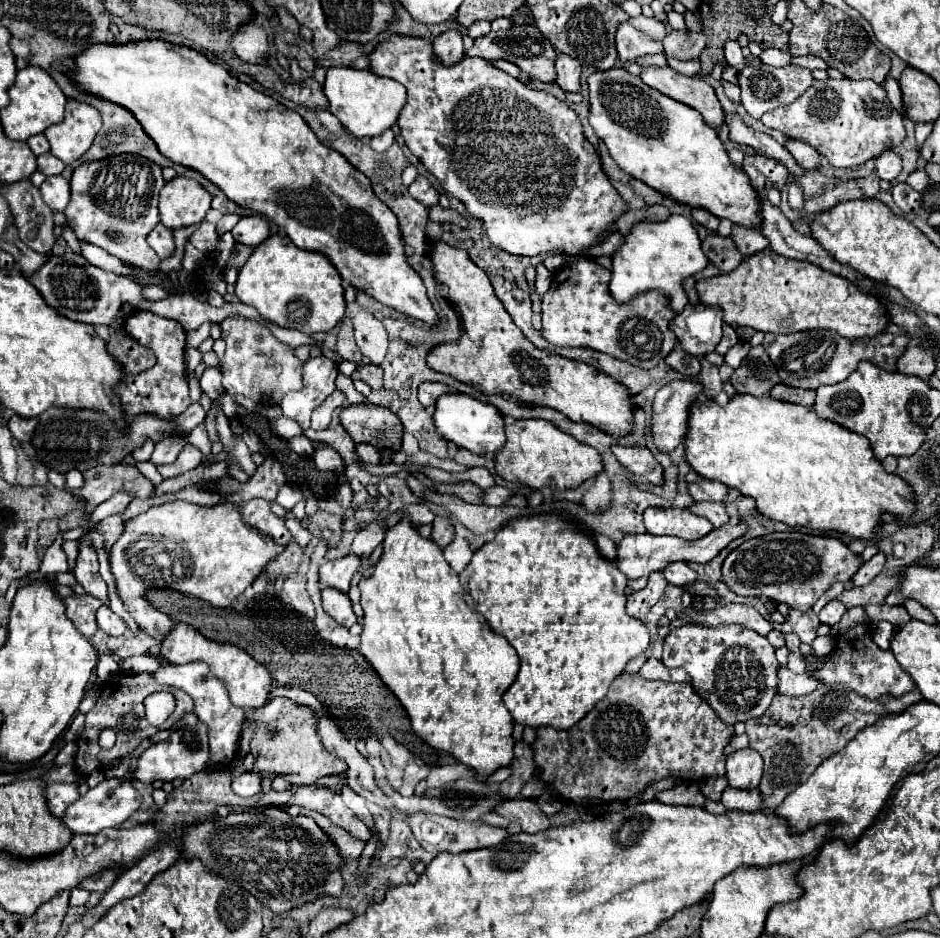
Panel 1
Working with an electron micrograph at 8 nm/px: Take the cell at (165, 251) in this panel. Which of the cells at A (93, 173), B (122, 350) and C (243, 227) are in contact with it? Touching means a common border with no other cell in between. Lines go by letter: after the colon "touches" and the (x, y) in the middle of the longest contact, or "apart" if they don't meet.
A: touches (149, 244)
B: apart
C: apart

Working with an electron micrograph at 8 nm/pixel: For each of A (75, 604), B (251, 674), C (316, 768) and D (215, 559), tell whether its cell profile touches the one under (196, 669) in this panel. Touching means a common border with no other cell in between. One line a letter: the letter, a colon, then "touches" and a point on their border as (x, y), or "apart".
A: apart
B: touches (213, 674)
C: touches (244, 717)
D: apart

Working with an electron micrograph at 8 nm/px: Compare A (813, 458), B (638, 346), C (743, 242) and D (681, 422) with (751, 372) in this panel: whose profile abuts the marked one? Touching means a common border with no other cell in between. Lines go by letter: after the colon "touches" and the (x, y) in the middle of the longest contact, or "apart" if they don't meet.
A: touches (752, 394)
B: apart
C: apart
D: apart

